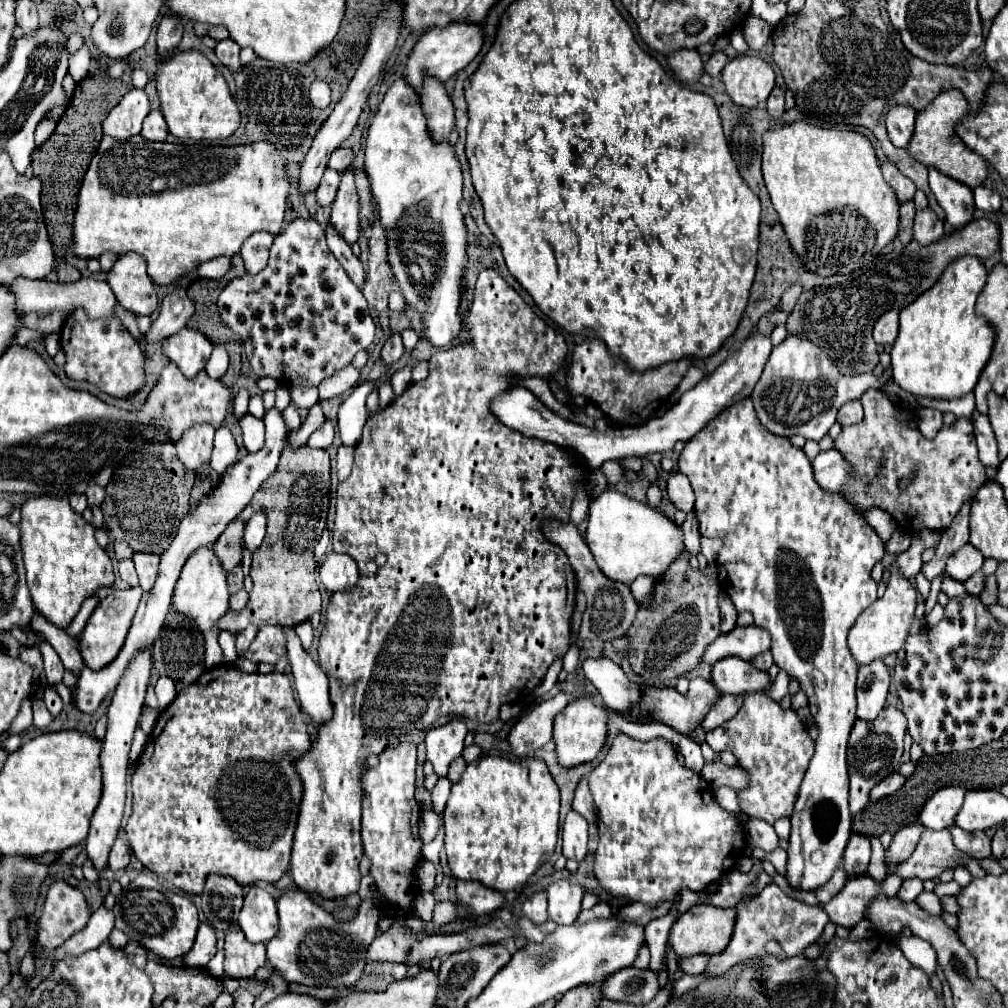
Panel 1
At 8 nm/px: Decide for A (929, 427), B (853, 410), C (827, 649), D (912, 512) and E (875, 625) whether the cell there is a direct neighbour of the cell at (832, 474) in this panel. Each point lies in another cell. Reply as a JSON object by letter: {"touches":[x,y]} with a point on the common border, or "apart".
{"A":"apart","B":"apart","C":{"touches":[819,484]},"D":{"touches":[848,466]},"E":"apart"}

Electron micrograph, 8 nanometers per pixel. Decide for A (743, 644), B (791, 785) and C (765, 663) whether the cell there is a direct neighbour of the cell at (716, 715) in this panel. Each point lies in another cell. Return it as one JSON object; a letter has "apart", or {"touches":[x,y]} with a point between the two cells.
{"A":"apart","B":{"touches":[730,718]},"C":"apart"}

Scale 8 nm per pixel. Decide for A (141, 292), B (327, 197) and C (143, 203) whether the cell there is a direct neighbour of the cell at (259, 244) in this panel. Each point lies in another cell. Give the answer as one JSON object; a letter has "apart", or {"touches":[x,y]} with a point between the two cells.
{"A":"apart","B":"apart","C":{"touches":[252,234]}}

